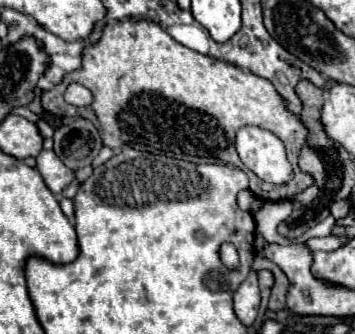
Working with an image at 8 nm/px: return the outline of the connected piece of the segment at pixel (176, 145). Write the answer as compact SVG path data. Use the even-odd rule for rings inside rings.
M123 19L115 25L107 25L101 41L83 51L83 67L69 73L55 89L45 91L41 103L45 111L59 117L87 119L87 109L93 109L105 147L121 149L123 145L133 145L135 149L147 149L155 155L175 157L191 163L223 161L233 163L245 173L249 171L235 151L235 135L245 125L257 125L283 139L289 161L295 169L295 177L287 185L271 185L249 173L251 193L263 201L281 201L291 199L315 183L315 179L309 173L303 173L297 165L299 151L307 141L309 131L287 107L271 81L257 77L251 71L225 65L211 55L201 55L193 49L187 49L185 45L177 43L161 25L151 21L133 23ZM69 83L81 83L89 87L95 95L95 101L81 109L65 103L63 93Z

